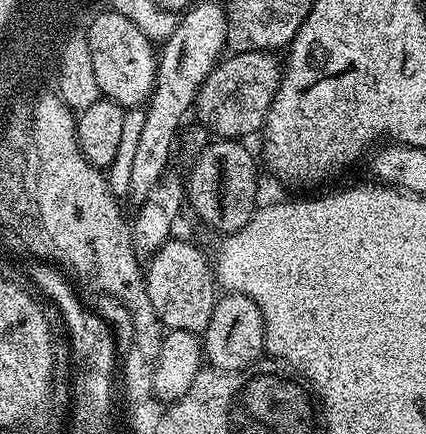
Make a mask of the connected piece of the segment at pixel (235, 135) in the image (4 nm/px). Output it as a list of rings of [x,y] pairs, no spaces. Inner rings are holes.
[[[238,51],[229,53],[222,58],[215,69],[203,81],[203,85],[197,94],[195,104],[195,115],[201,118],[205,127],[210,127],[214,136],[222,139],[244,140],[244,135],[253,135],[262,130],[265,125],[265,118],[271,109],[271,101],[275,101],[275,93],[281,84],[281,72],[283,70],[282,60],[271,51]]]

